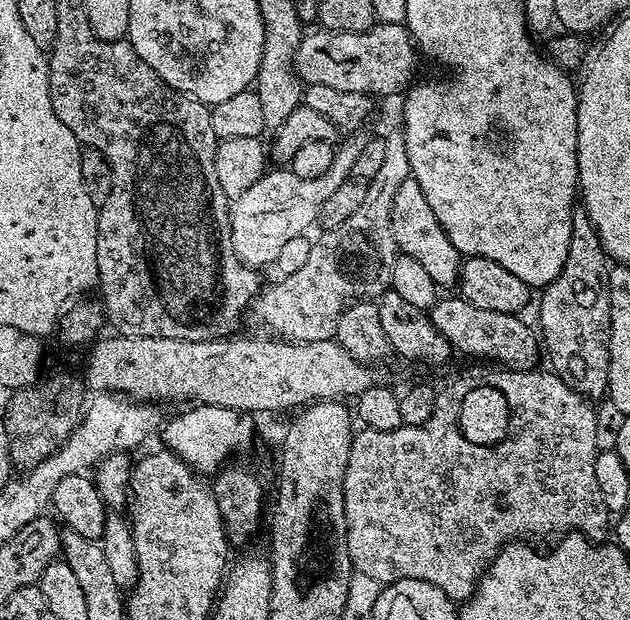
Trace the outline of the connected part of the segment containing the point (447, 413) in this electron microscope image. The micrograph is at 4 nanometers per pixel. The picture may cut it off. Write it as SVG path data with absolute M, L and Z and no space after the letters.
M494 369L494 370L498 370L498 371L490 371L490 372L488 372L488 373L487 373L487 375L482 375L482 376L480 376L480 377L479 377L479 379L477 379L477 377L476 377L476 376L474 376L474 375L462 375L462 376L460 376L460 377L459 377L459 379L454 379L454 380L452 380L452 381L451 381L451 383L450 383L450 384L448 384L448 385L447 385L447 387L446 387L446 388L444 388L444 389L443 389L443 388L441 388L441 390L439 390L439 391L438 391L438 396L437 396L437 397L436 397L436 405L435 405L435 406L434 406L434 408L433 408L433 409L432 409L432 417L431 417L431 418L430 418L430 419L429 419L429 420L428 420L428 421L424 421L424 422L423 422L423 423L421 423L421 424L420 424L420 425L416 425L416 426L415 426L415 427L408 427L408 426L405 426L405 425L403 425L403 426L401 426L401 427L397 427L397 428L396 428L396 429L392 429L392 430L391 430L391 431L381 431L381 430L380 430L380 429L372 429L372 428L371 428L371 427L368 427L368 426L363 426L363 427L362 427L362 428L361 428L361 430L362 430L362 431L361 431L361 430L359 430L359 431L358 431L358 432L357 432L357 434L355 434L355 437L354 437L354 440L353 440L353 441L352 441L352 445L351 445L351 446L350 446L350 452L349 452L349 453L348 453L348 469L344 469L344 517L345 517L345 518L346 518L346 520L347 520L347 521L348 521L348 557L349 557L349 558L350 558L350 565L351 565L351 568L353 568L353 570L354 570L354 571L355 571L355 572L357 572L357 574L359 574L359 575L363 575L363 576L364 576L364 577L373 577L373 578L374 578L374 579L375 579L375 581L377 581L377 582L378 582L378 583L380 583L380 584L383 584L383 585L385 585L385 584L388 584L388 583L395 583L395 582L396 582L396 581L400 581L400 580L401 580L401 579L415 579L415 580L416 580L416 581L428 581L428 582L429 582L429 583L431 583L431 584L432 584L432 585L436 585L436 586L437 586L437 587L439 587L439 588L440 588L440 589L441 589L441 590L442 590L442 592L443 592L443 593L444 593L444 594L445 594L445 595L446 595L446 596L448 596L448 598L450 598L450 599L453 599L453 600L455 600L455 601L465 601L465 600L467 600L467 599L469 599L469 597L470 597L470 595L471 595L471 594L472 594L472 592L474 592L474 590L475 590L475 589L476 589L476 585L477 585L477 584L478 584L478 579L479 579L479 577L480 577L480 576L482 576L482 573L483 573L483 571L485 571L485 570L486 570L486 568L487 568L487 567L489 567L489 566L490 566L490 564L491 564L491 563L493 563L493 562L494 562L494 559L495 559L495 558L496 558L496 556L497 556L497 555L498 555L498 550L500 550L500 549L501 549L501 547L504 547L504 546L506 546L506 544L507 544L507 543L509 543L509 542L511 542L511 541L518 541L518 540L521 540L521 539L522 539L522 538L523 538L523 537L530 537L530 536L526 536L526 535L550 535L550 534L552 534L552 533L553 533L553 531L558 531L558 532L557 532L557 533L577 533L577 534L580 534L580 535L585 535L585 536L586 536L586 538L587 538L587 539L593 539L593 540L595 540L595 541L602 541L602 540L605 540L605 539L606 539L606 538L607 538L607 536L609 536L609 535L610 535L610 534L611 534L611 531L612 531L612 513L611 513L611 511L610 511L610 510L609 510L609 509L608 509L608 505L604 505L604 493L600 493L600 481L596 481L596 457L597 457L597 456L598 456L598 452L599 452L599 450L600 450L600 444L598 444L598 415L597 415L597 413L596 413L596 412L594 412L594 407L595 407L595 404L594 404L594 403L593 403L593 402L591 402L591 400L589 400L589 399L587 399L587 398L586 398L586 396L585 396L585 395L582 395L582 394L581 394L581 393L580 393L580 392L578 392L578 391L577 391L577 390L576 390L576 389L572 389L572 388L571 388L571 387L570 387L570 386L568 386L568 384L567 384L567 383L565 383L565 381L563 381L563 380L562 380L562 378L561 378L561 377L560 377L560 376L558 376L558 375L555 375L555 374L554 374L554 372L553 372L553 370L550 370L550 369L546 369L546 371L542 371L542 370L543 370L543 369L535 369L535 370L533 370L533 371L511 371L511 370L509 370L509 369Z

